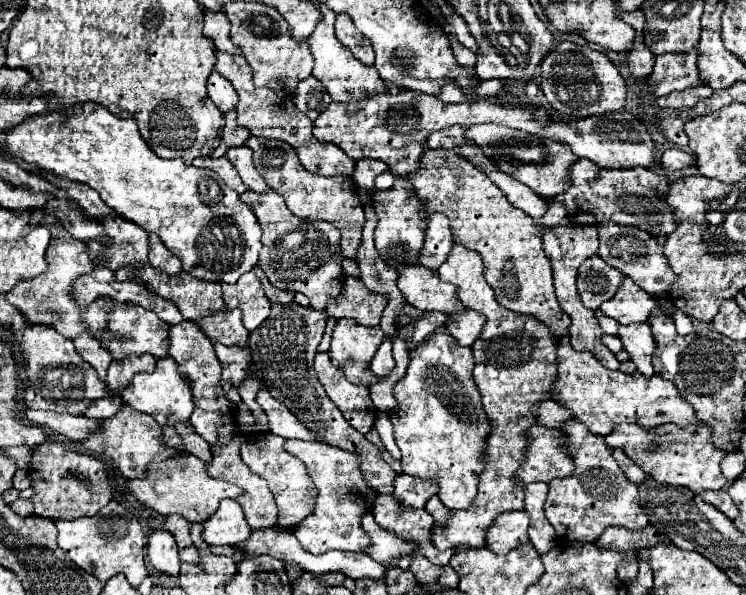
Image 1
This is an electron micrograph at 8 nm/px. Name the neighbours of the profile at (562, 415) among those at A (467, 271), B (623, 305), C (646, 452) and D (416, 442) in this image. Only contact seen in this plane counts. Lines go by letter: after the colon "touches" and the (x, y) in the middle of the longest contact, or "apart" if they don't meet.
A: touches (535, 406)
B: apart
C: apart
D: apart

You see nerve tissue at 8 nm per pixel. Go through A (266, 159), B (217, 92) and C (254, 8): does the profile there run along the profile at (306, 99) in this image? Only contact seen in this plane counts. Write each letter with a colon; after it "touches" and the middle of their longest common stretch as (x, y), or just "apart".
A: apart
B: apart
C: touches (300, 82)

